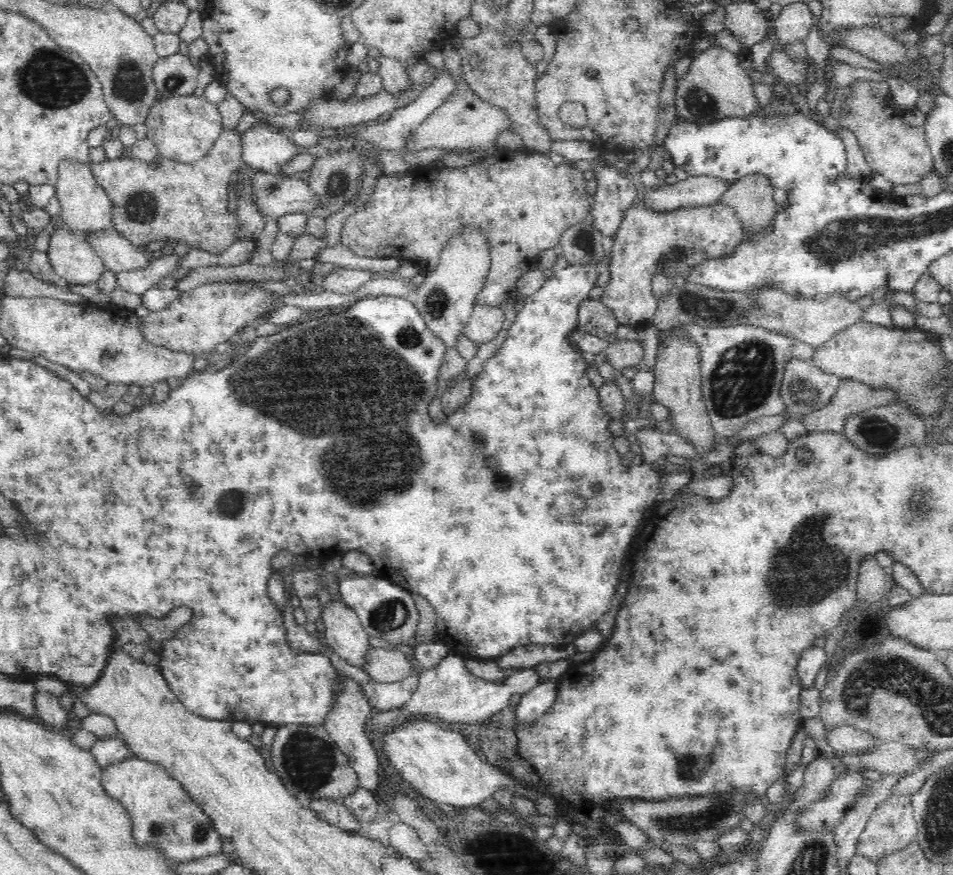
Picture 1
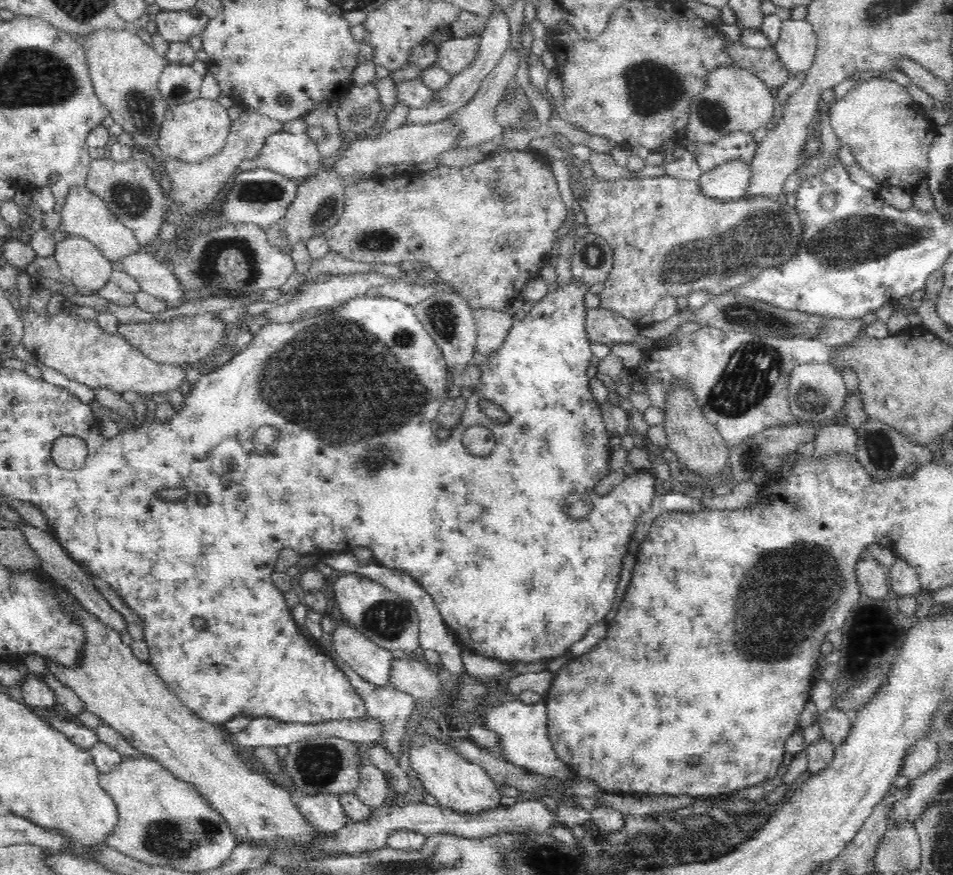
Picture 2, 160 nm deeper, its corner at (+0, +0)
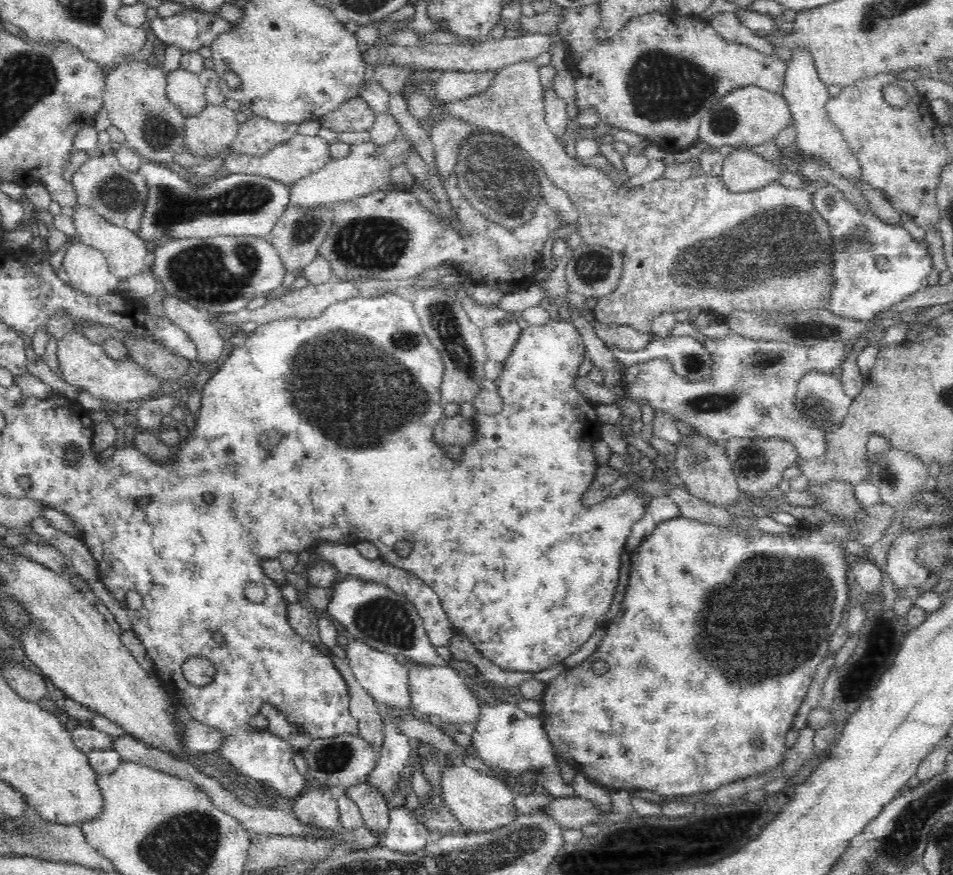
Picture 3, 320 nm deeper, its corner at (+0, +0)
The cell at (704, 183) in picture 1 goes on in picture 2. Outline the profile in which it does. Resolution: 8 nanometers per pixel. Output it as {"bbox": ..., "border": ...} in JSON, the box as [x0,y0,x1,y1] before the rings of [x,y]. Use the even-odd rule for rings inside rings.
{"bbox":[699,159,752,200],"border":[[[733,159],[702,173],[699,181],[703,193],[720,200],[738,200],[746,196],[752,176],[752,164]]]}

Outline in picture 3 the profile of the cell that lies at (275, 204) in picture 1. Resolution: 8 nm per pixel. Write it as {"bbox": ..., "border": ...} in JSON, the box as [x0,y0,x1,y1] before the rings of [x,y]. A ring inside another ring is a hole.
{"bbox":[136,162,289,244],"border":[[[144,162],[138,171],[144,176],[148,189],[140,228],[136,232],[144,242],[159,244],[165,237],[265,237],[289,206],[289,187],[270,177],[230,173],[208,183],[196,184],[162,164]]]}

